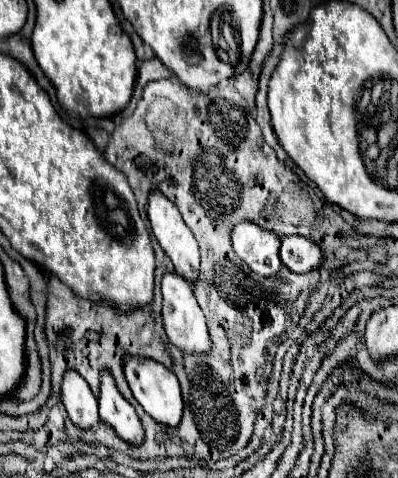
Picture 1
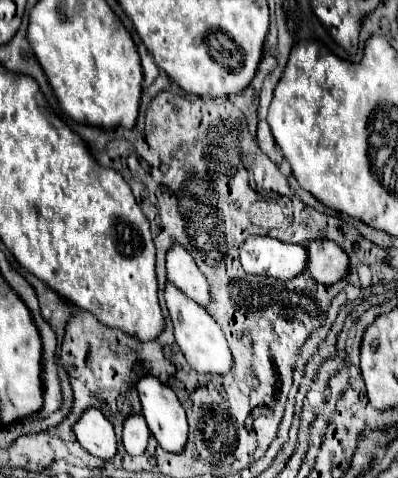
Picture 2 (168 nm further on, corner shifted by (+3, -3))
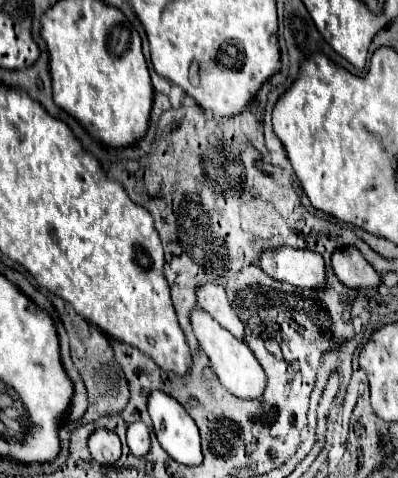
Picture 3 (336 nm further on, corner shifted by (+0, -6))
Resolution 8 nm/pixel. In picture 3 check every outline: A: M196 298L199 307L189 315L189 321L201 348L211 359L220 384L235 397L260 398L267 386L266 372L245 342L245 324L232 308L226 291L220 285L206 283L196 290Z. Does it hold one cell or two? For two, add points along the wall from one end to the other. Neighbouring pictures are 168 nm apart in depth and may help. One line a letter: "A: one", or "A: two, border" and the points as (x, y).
A: two, border (198, 307), (205, 310), (239, 339), (244, 340)

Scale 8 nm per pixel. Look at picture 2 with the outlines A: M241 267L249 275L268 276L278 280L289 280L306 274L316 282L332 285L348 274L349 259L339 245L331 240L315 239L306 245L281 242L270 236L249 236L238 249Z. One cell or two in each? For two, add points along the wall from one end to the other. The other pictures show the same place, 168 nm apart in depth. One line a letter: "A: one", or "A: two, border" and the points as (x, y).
A: two, border (304, 245), (303, 249), (306, 255), (304, 273)

